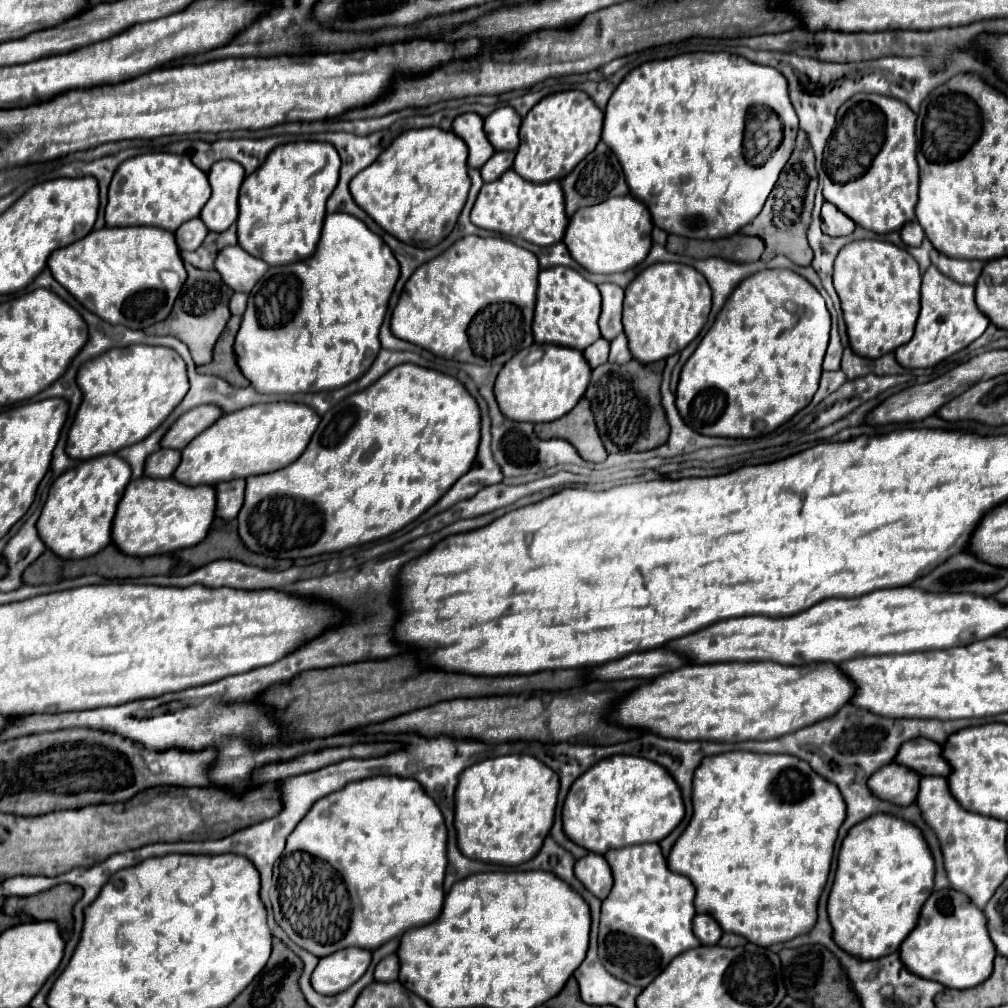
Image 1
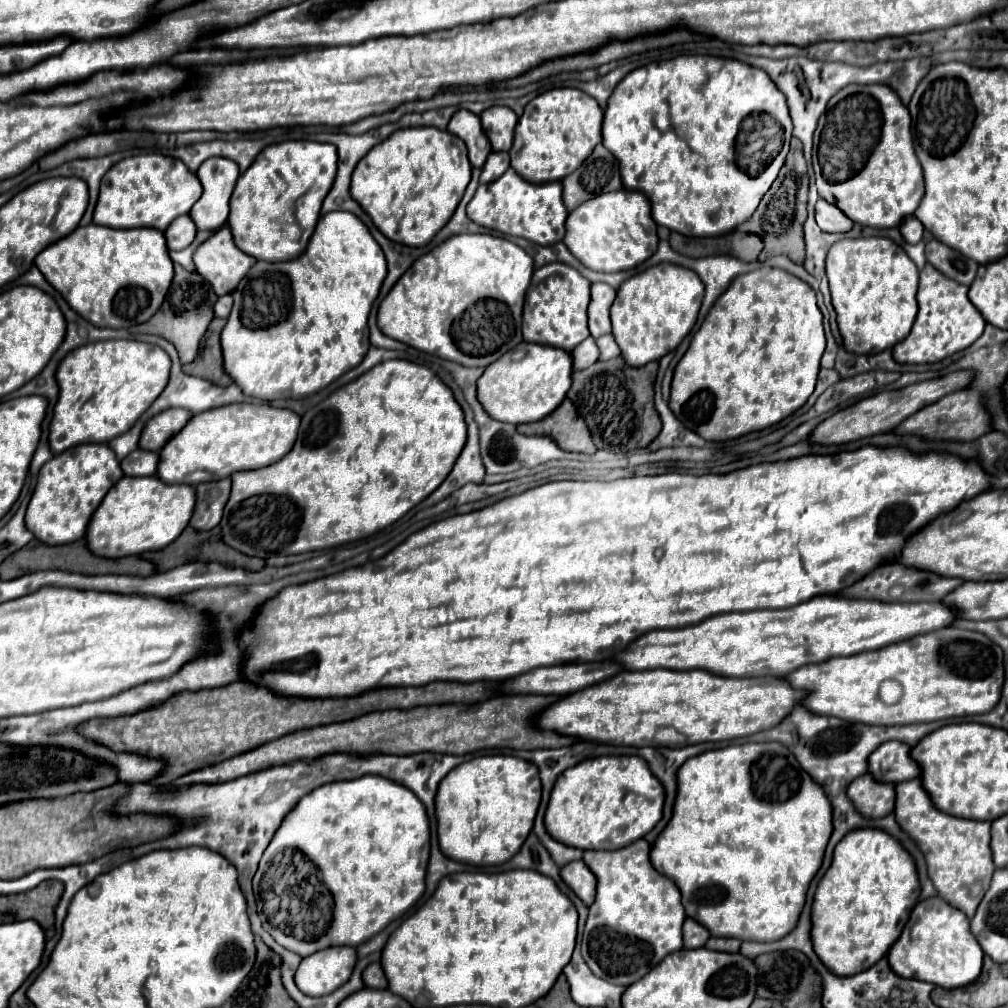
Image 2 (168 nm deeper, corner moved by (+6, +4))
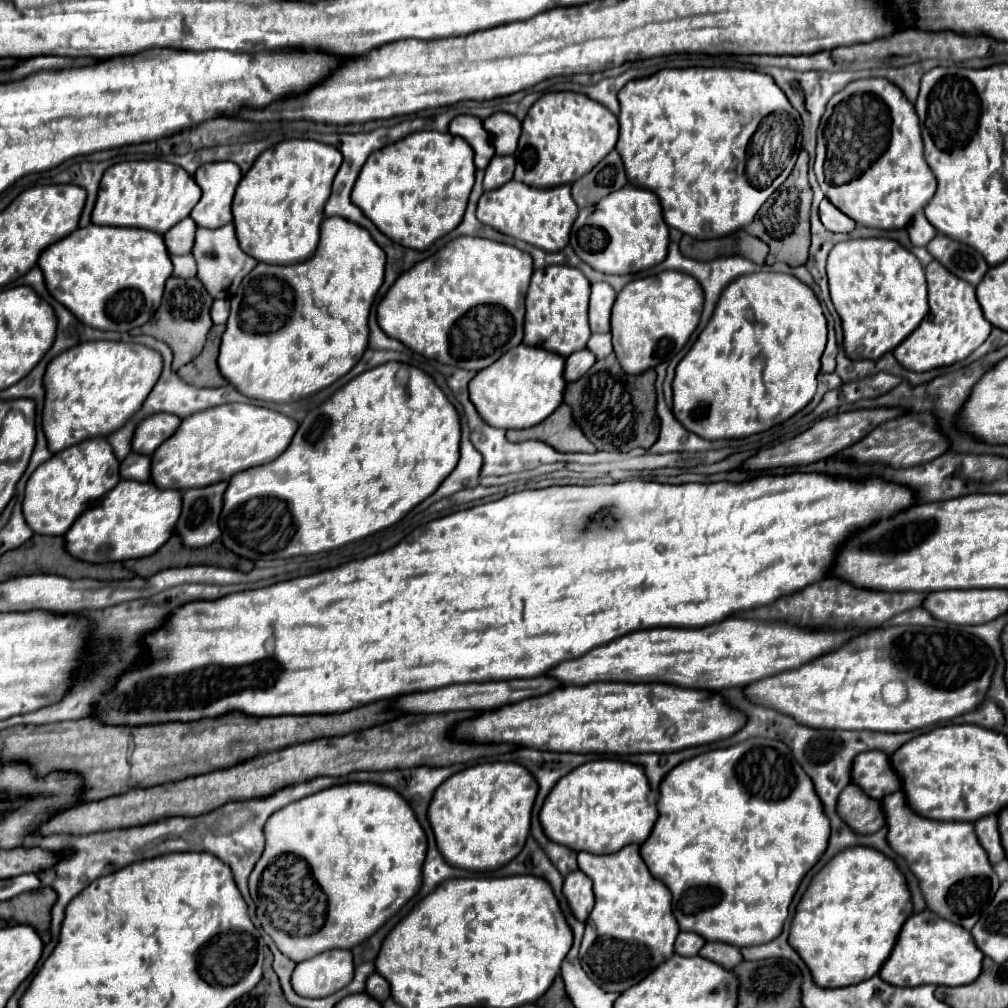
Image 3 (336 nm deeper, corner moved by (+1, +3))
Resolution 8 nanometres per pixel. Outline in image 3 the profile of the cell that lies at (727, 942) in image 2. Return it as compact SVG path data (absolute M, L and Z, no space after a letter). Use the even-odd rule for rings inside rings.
M706 943L700 949L700 957L716 961L724 969L734 969L742 961L740 949L734 945L726 945L726 943Z

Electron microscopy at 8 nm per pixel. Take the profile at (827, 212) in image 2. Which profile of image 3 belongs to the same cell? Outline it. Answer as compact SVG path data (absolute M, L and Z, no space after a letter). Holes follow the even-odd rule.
M822 199L820 203L820 221L824 223L826 229L834 233L850 233L856 227L856 223L840 209L836 209L828 199Z

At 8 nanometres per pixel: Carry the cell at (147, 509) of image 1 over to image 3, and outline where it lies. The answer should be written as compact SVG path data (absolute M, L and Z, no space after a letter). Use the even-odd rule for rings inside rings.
M120 481L102 501L86 509L74 523L74 529L66 533L64 549L80 561L110 563L140 559L156 553L172 535L180 517L182 497L176 489L158 489L154 483Z

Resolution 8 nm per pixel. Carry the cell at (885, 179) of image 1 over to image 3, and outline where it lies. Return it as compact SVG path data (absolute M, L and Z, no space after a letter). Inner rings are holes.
M874 91L886 104L892 117L889 146L878 160L874 161L858 181L850 185L820 185L824 195L838 207L842 213L852 217L864 227L876 229L904 229L910 219L924 209L924 205L936 193L936 177L930 171L922 155L922 135L920 121L914 105L906 95L894 95L894 91Z

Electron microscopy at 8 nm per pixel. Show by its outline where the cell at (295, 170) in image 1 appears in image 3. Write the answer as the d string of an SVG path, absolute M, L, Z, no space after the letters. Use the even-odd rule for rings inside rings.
M288 139L260 153L258 161L240 179L232 201L236 237L242 251L258 261L276 265L306 261L318 245L324 203L330 197L340 163L342 153L334 145L312 139Z

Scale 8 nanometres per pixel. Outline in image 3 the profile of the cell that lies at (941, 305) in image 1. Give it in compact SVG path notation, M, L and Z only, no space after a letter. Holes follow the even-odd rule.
M932 261L926 267L926 279L928 279L930 311L918 325L918 329L914 329L912 337L902 341L902 345L894 349L896 361L904 369L916 373L946 367L966 359L976 347L980 347L986 341L986 337L992 331L992 325L984 319L980 303L976 301L976 289L968 281L954 277L938 261Z

